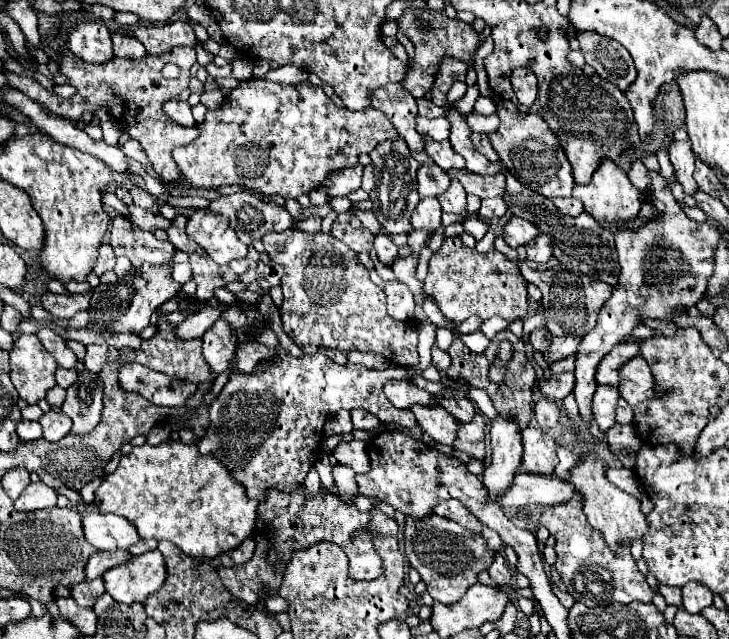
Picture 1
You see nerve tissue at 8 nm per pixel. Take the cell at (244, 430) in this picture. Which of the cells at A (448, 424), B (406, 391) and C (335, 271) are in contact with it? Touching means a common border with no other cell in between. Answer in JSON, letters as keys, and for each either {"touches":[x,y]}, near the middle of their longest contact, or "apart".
{"A":{"touches":[414,416]},"B":{"touches":[388,398]},"C":{"touches":[398,365]}}

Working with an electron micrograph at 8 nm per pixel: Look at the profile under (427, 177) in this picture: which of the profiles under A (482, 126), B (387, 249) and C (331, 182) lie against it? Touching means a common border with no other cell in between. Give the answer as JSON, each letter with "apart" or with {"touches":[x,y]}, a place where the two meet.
{"A":"apart","B":"apart","C":"apart"}

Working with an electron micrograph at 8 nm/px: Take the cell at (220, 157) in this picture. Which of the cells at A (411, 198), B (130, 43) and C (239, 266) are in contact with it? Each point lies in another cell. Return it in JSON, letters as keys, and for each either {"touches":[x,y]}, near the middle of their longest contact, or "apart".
{"A":{"touches":[381,142]},"B":"apart","C":"apart"}

